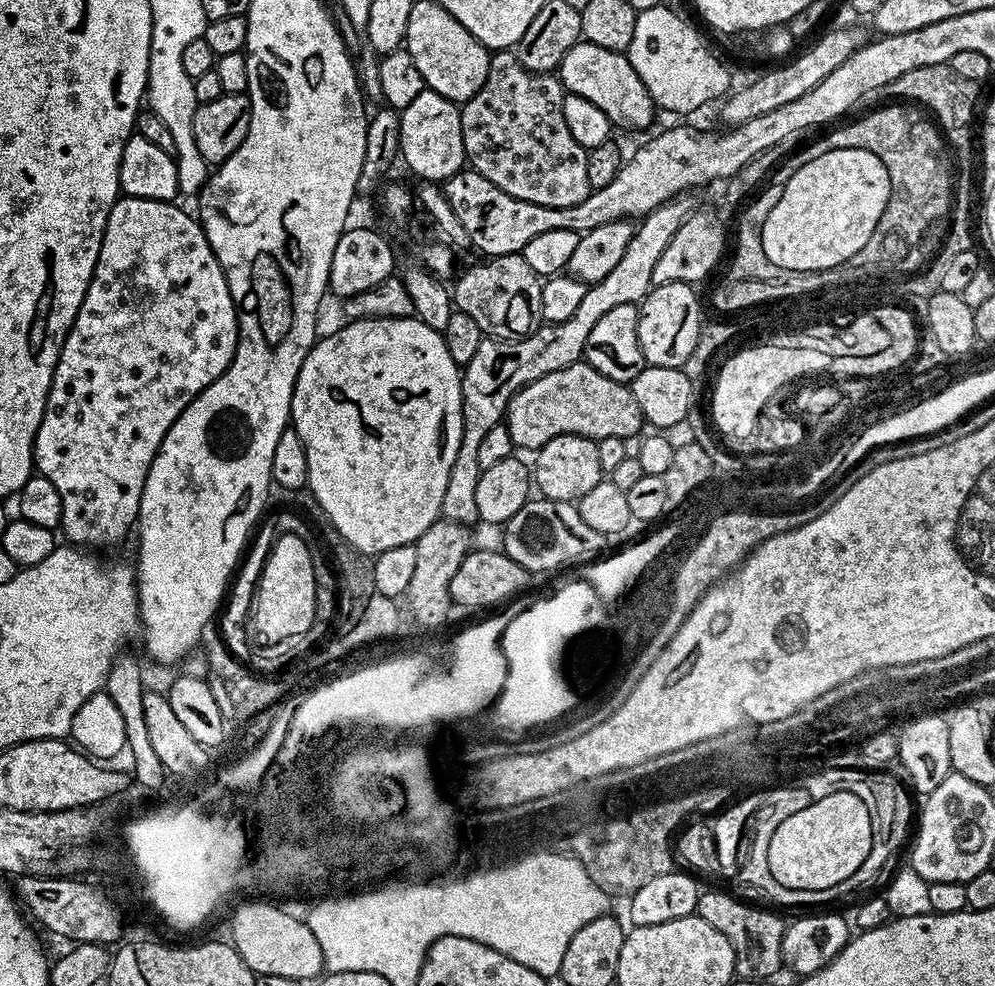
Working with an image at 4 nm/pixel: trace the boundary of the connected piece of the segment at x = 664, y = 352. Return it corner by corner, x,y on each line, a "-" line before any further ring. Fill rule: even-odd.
670,282
655,285
644,297
639,305
638,334
644,359
649,365
683,368
690,358
702,327
700,300
696,297
696,290
691,284

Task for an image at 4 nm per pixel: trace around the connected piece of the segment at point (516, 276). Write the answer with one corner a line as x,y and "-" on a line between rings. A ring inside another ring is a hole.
522,254
493,256
481,261
481,264
472,264
464,273
460,272
455,277
455,307
474,318
474,322
478,322
478,326
488,338
518,340
521,336
529,336
531,332
535,332
542,320
541,277
537,276
534,270
530,270

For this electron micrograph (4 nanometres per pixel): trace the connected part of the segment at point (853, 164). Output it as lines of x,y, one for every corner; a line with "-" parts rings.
857,148
830,150
806,162
806,166
786,182
782,198
778,198
778,206
770,210
770,218
766,218
762,226
762,250
774,266
782,266
786,270
825,272
827,268
839,269
847,265
848,259
858,254
866,242
870,242
870,234
874,234
874,226
878,226
891,193
890,174
873,152

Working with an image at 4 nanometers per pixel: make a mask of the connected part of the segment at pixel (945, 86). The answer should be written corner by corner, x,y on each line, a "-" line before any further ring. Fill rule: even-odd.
947,64
922,66
918,70
910,70
882,89
883,95
892,96
888,98
913,96
918,103
925,104
936,115
935,123
942,129
947,143
953,149
966,148
971,152
974,148
974,117
978,112
976,91
978,91
977,84
970,82
970,78
961,78
958,74
954,74
954,70
-
972,115
974,115
973,120

